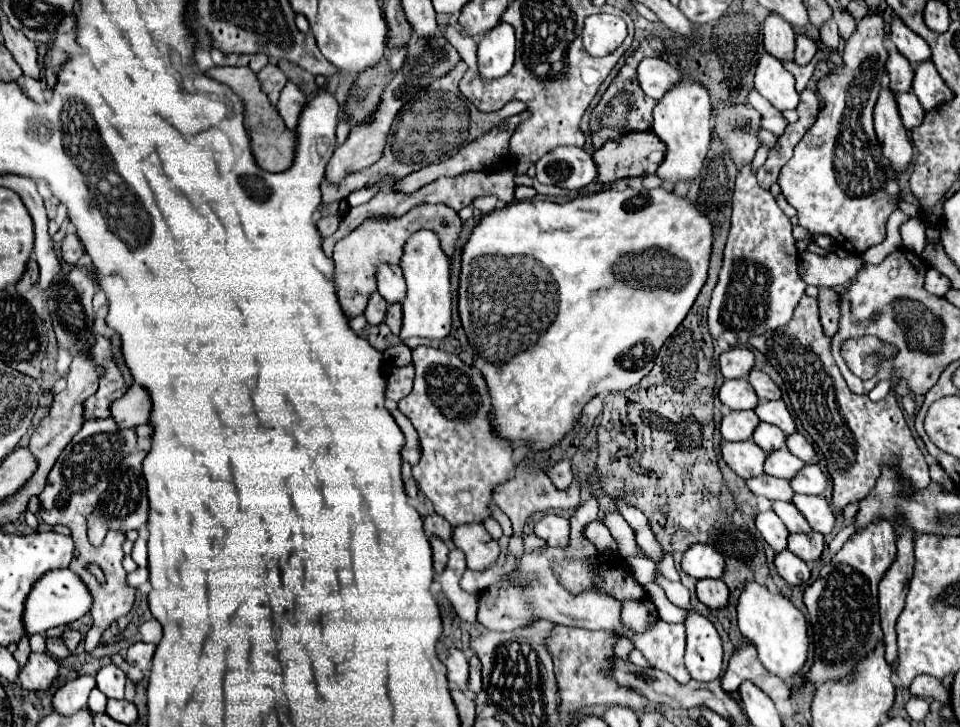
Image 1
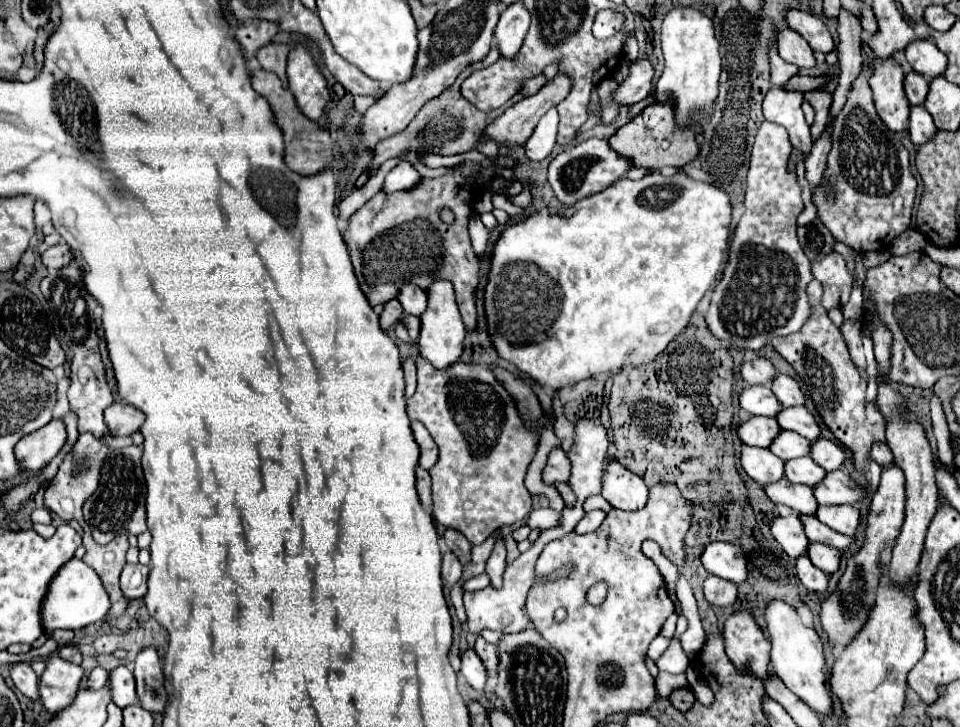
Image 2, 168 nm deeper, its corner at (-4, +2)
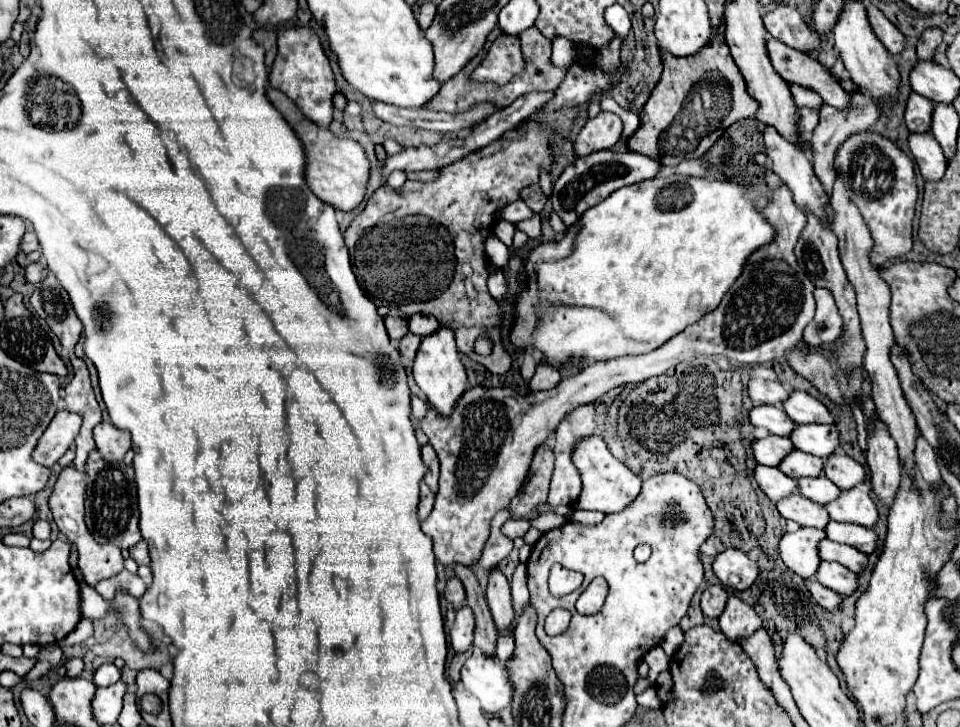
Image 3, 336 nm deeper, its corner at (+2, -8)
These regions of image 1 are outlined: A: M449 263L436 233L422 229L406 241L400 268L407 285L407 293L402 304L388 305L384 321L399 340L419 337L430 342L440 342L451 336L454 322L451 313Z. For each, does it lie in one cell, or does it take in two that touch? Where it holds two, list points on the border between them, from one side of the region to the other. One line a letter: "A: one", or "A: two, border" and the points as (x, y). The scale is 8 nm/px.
A: two, border (402, 304), (402, 323), (398, 336)

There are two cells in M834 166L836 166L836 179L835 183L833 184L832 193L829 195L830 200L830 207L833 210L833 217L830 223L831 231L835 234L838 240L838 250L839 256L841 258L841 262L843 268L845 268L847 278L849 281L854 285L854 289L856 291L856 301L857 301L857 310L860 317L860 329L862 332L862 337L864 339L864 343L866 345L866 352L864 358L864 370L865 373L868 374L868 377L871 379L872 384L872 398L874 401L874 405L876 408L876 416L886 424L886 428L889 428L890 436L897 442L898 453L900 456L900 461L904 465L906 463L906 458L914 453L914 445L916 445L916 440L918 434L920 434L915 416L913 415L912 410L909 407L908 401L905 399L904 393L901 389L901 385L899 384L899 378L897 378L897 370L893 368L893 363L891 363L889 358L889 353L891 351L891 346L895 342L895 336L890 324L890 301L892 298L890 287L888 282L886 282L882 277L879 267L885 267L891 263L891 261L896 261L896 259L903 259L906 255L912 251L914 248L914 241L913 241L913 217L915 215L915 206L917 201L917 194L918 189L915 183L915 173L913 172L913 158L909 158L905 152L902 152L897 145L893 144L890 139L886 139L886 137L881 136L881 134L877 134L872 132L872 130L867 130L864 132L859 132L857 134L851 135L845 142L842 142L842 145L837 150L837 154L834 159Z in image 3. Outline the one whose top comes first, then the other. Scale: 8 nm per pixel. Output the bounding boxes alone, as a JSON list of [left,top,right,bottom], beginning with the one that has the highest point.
[[834,130,918,267],[829,170,920,465]]

